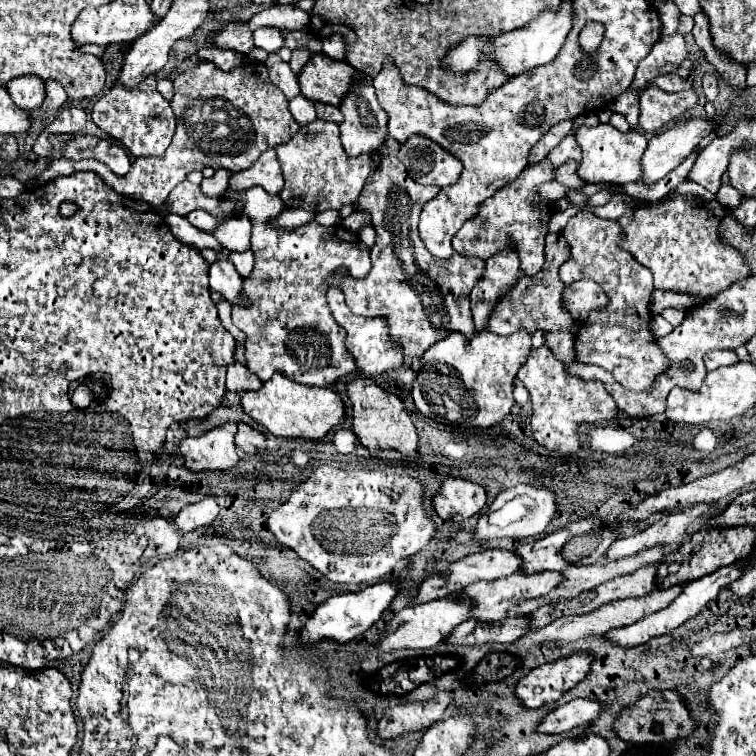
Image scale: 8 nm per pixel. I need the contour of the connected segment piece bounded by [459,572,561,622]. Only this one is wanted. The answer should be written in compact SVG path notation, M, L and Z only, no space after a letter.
M515 572L507 578L499 578L493 582L475 582L471 586L467 586L467 590L459 592L459 598L471 598L471 602L475 602L475 614L471 614L471 618L475 620L483 620L483 622L499 622L503 618L507 618L507 610L523 600L529 598L539 598L543 594L547 594L549 590L553 590L557 584L561 582L561 574L559 572L539 572L539 574L521 574Z

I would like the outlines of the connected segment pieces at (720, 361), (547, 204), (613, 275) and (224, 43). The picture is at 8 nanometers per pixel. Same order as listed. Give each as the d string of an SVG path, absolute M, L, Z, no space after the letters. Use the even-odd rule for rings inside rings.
M713 350L713 352L705 354L707 370L717 370L721 366L733 366L737 362L739 362L739 358L733 350Z
M547 158L529 164L515 182L507 184L503 190L499 190L499 194L483 202L479 214L461 226L461 230L453 238L455 252L463 256L475 256L487 260L493 254L501 252L505 246L513 246L521 260L521 272L527 276L535 276L545 260L543 248L547 236L547 222L557 212L557 202L539 198L541 184L551 180L555 180L555 168ZM497 238L499 238L499 248L497 248Z
M579 210L567 222L563 236L571 246L571 258L559 268L561 282L571 284L591 278L609 298L603 310L591 310L591 314L583 320L583 326L579 326L579 332L575 334L577 360L609 370L627 390L649 390L655 378L671 368L671 360L657 346L657 340L649 328L649 300L653 292L651 272L629 252L617 246L617 240L623 238L623 230L615 220L603 220L587 210Z
M229 22L217 34L207 36L207 42L215 48L249 54L249 50L253 50L253 32L243 26L243 22Z

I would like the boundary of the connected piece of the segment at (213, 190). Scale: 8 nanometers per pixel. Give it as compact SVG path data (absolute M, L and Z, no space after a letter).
M215 170L215 174L211 178L205 178L201 188L203 188L203 194L207 196L213 196L213 198L219 198L227 192L227 184L229 184L229 176L231 172L229 170Z

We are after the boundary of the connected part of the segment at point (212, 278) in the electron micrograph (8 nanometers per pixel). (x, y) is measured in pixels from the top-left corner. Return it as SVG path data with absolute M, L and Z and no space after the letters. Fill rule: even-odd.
M215 262L211 264L209 270L209 284L211 290L219 292L227 302L231 304L241 304L241 306L251 306L251 302L243 300L243 278L235 272L235 266L231 262Z

